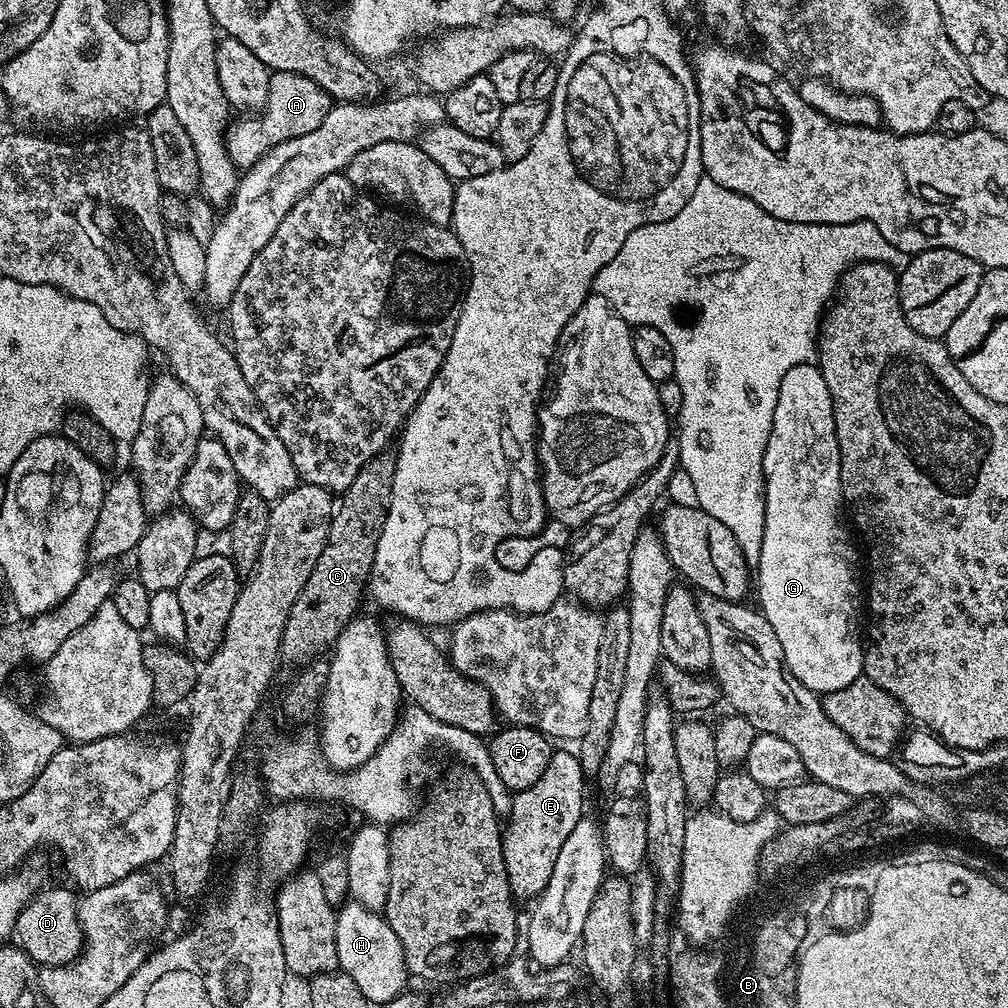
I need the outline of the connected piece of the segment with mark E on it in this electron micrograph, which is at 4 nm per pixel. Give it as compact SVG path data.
M556 750L553 751L542 778L511 797L512 813L508 820L506 816L506 827L502 835L506 874L513 897L535 898L540 895L546 882L550 882L558 850L562 850L562 842L566 842L570 830L574 830L574 826L578 826L578 822L585 815L584 780L586 773L580 765L579 755L575 751Z

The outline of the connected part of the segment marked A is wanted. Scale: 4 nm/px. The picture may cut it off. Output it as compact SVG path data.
M272 72L267 107L259 114L248 114L230 128L230 151L237 169L253 168L271 148L295 136L318 130L322 118L334 106L333 97L324 85L302 72Z

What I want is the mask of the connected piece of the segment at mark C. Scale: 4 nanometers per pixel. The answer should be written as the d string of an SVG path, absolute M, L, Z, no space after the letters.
M385 450L373 456L358 472L358 478L339 497L332 513L332 523L328 525L328 537L318 562L302 594L294 602L286 618L286 626L280 643L280 658L285 665L307 665L315 661L318 652L327 653L340 637L340 631L357 613L360 599L365 599L368 577L374 566L374 550L378 550L378 538L390 510L390 498L394 494L394 470L396 458Z

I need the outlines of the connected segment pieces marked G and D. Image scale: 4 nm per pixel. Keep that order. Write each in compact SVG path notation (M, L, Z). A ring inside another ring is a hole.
M815 363L799 364L794 370L786 370L786 378L782 378L782 386L778 390L778 406L774 408L774 422L770 430L770 438L766 442L764 455L764 533L762 534L762 550L757 571L754 576L755 591L760 591L759 611L774 626L774 634L778 634L778 642L782 642L784 651L784 666L789 673L798 678L802 686L806 686L817 694L827 694L834 690L842 690L850 686L850 682L861 679L864 670L865 641L862 639L860 628L860 612L866 608L866 584L862 579L862 556L856 553L856 544L852 541L853 533L849 525L840 521L840 508L842 512L842 497L840 494L840 451L838 438L834 426L834 406L830 398L830 390L826 386L826 378L820 373Z
M45 887L36 893L17 916L15 939L37 966L70 964L84 951L84 931L80 925L78 896L71 887L68 888Z

